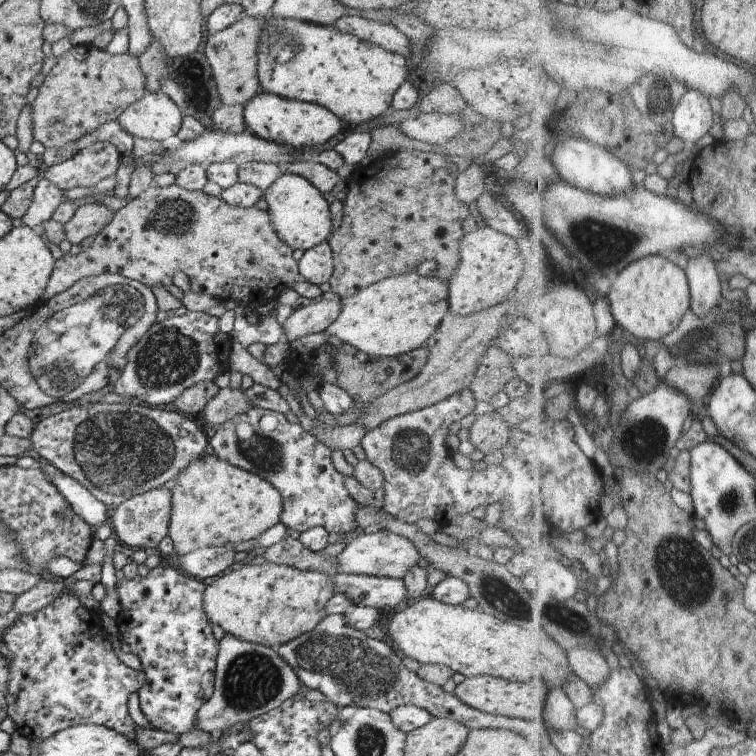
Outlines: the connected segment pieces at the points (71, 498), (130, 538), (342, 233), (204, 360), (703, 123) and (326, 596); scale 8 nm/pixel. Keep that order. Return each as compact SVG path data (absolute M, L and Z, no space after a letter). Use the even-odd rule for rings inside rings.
M40 460L39 469L44 472L49 481L58 488L60 494L68 500L72 510L91 527L100 528L107 524L109 507L101 500L98 500L78 480L59 472L56 466L45 460Z
M166 487L150 489L139 495L134 495L114 509L112 514L112 528L123 545L130 549L145 549L148 552L156 551L160 541L168 534L171 517L172 494Z
M443 148L428 152L423 152L417 149L406 149L394 153L394 156L384 158L384 162L388 162L388 160L390 160L390 164L392 164L392 166L388 166L388 168L366 168L366 170L358 170L358 172L354 171L352 176L347 180L347 187L349 191L343 202L344 208L342 224L336 232L329 235L330 239L327 240L330 248L332 249L334 262L333 276L329 279L329 284L331 286L331 291L340 296L340 299L350 298L350 296L354 296L354 294L364 290L364 288L368 288L368 286L372 286L372 284L378 284L378 282L385 278L400 276L401 274L408 274L411 272L416 273L418 266L422 262L434 259L434 256L438 254L439 250L444 250L444 246L446 246L446 244L448 244L448 270L450 270L450 268L454 268L456 264L460 264L460 241L465 235L462 222L466 219L466 216L468 216L470 212L468 211L468 204L464 204L462 200L458 200L458 196L456 196L456 192L454 192L456 179L459 174L454 176L454 174L450 174L450 172L448 172L448 169L453 166L452 160L450 160L450 154ZM362 262L364 262L364 264L368 266L368 270L370 270L370 274L368 274L368 286L360 286L360 282L362 282L362 274L364 274L364 272L360 270L360 268L362 268L362 266L360 266Z
M189 311L187 314L182 316L168 317L162 320L162 322L154 323L152 328L150 328L150 330L148 330L142 338L140 338L140 342L138 342L136 346L132 346L132 348L130 348L130 352L128 352L127 365L124 367L124 370L122 370L120 378L114 382L113 392L120 394L120 396L134 396L134 398L137 399L137 402L140 402L142 405L171 407L173 400L176 400L176 398L178 398L178 396L180 396L180 394L182 394L185 390L188 390L188 388L192 388L192 386L201 382L214 381L216 376L222 372L225 372L225 370L228 369L228 353L231 348L232 341L230 335L220 331L220 328L218 328L218 317L214 315L210 315L205 311Z
M690 89L676 110L673 122L678 137L687 141L689 146L702 140L714 126L716 118L710 97L700 90Z
M248 562L236 569L232 568L230 572L226 572L219 577L215 577L211 583L207 582L206 585L207 587L203 592L203 609L211 624L218 624L225 633L233 634L240 640L258 643L266 647L272 647L273 649L280 648L280 646L284 646L284 644L292 642L295 638L298 638L303 634L308 634L311 630L314 630L327 616L326 604L328 604L328 601L335 595L334 586L332 586L330 577L326 573L318 572L317 570L304 570L282 564L274 564L271 562L265 562L260 565L254 565L254 563Z

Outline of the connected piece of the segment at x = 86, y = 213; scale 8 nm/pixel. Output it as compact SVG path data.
M101 203L80 205L72 218L63 225L66 239L71 244L80 244L88 236L97 236L114 218L114 214L114 210Z

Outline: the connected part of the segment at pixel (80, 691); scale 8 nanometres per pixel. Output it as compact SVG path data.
M67 591L50 606L34 614L20 615L14 626L3 631L2 640L12 654L12 662L8 665L10 680L6 689L7 716L12 718L22 736L30 740L46 740L69 726L92 723L116 730L128 740L136 738L136 725L128 712L128 696L142 688L145 673L126 666L114 653L99 612L84 608L82 602Z

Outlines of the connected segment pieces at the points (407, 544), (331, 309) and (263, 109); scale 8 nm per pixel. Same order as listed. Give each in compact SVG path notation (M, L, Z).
M384 528L373 534L366 534L362 531L358 532L356 538L349 538L346 541L347 545L345 548L336 556L336 570L340 574L362 574L366 576L376 577L392 577L400 578L403 580L406 576L406 572L414 566L424 565L420 553L414 546L411 540L408 538L395 534L391 531L387 531Z
M323 297L295 306L283 323L284 339L289 343L306 336L324 332L338 318L342 310L341 300L327 300Z
M260 90L243 105L247 129L258 138L281 145L314 146L328 142L342 130L343 120L319 104L298 99L282 98Z

